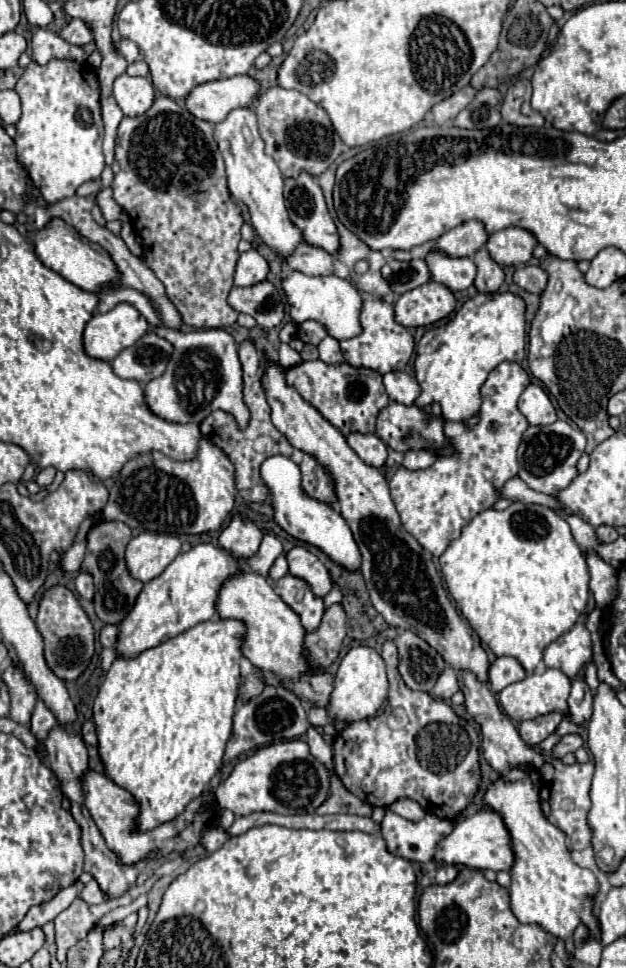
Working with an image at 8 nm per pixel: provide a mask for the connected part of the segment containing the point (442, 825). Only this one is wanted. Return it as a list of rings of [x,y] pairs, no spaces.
[[[386,808],[382,820],[382,838],[386,840],[390,854],[416,862],[430,862],[436,844],[450,832],[452,822],[442,820],[436,814],[426,814],[420,822],[410,822]]]

